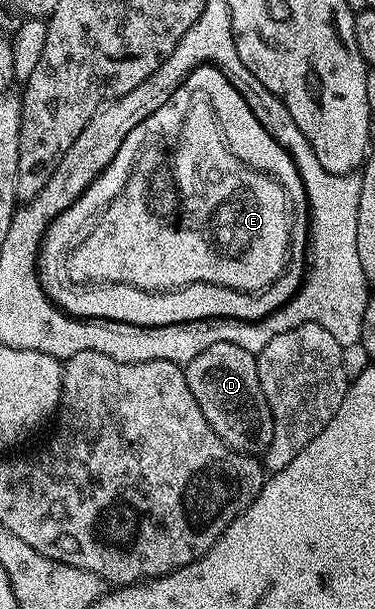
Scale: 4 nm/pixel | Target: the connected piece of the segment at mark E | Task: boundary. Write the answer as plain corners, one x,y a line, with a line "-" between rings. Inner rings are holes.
213,65
197,67
179,87
170,92
170,99
156,109
128,137
124,145
112,157
112,161
92,181
87,191
60,217
50,222
46,236
42,238
42,249
38,256
42,289
50,296
50,302
57,305
71,317
84,319
115,319
121,323
139,323
155,327
165,323
183,323
193,319
251,319
265,317
262,312
262,298
275,292
279,280
286,276
286,268
294,263
296,244
296,206
290,193
274,172
256,169
246,159
246,111
248,101
236,93
236,89
224,77
224,73

